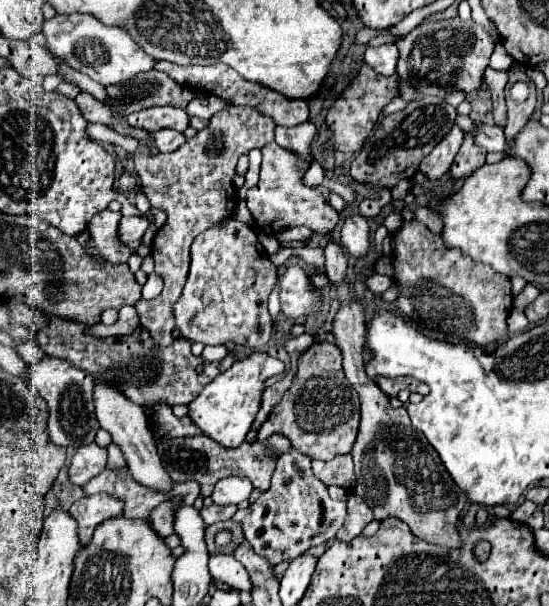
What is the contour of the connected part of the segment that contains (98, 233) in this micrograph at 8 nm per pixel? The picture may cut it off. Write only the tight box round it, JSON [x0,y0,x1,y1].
[88,210,137,264]

